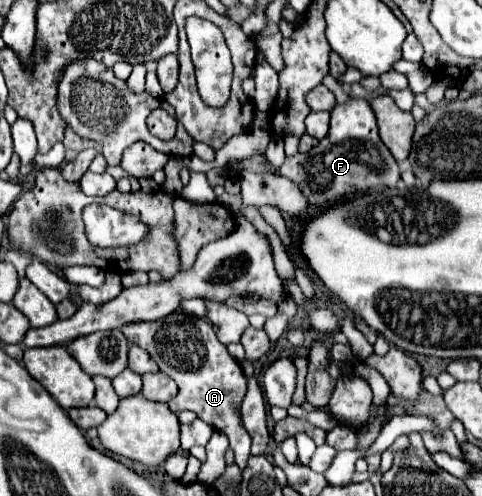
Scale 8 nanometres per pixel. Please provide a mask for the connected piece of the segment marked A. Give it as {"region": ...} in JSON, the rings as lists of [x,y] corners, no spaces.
{"region":[[[176,313],[162,321],[134,323],[122,327],[122,331],[130,343],[140,345],[150,353],[164,375],[176,381],[178,395],[168,403],[168,407],[176,415],[184,409],[194,411],[210,427],[226,433],[234,451],[234,459],[240,469],[244,469],[246,459],[250,457],[250,433],[240,423],[238,409],[246,395],[246,375],[242,365],[228,353],[228,347],[218,341],[214,327],[206,319]]]}

